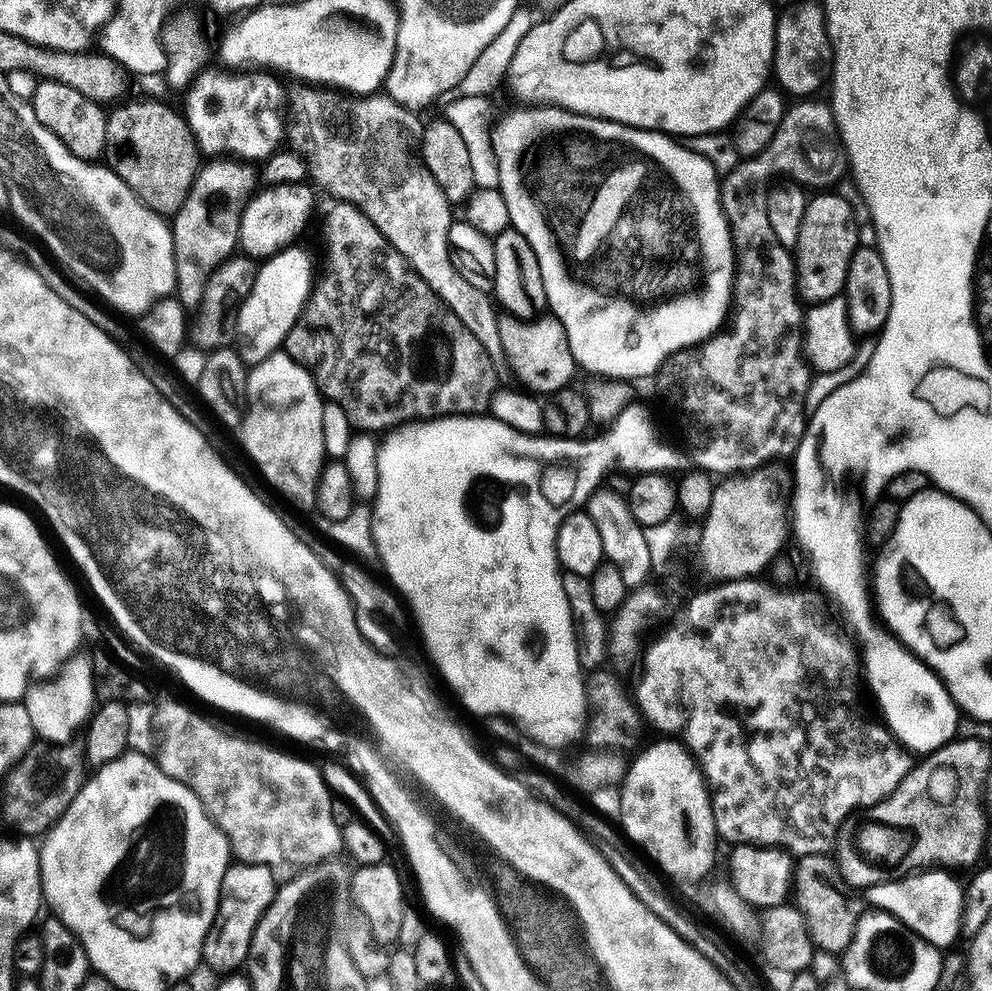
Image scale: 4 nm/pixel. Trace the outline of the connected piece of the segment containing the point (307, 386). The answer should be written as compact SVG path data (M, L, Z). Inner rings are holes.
M277 350L270 353L262 362L251 365L248 370L248 403L244 414L244 423L238 429L240 440L244 443L244 448L248 451L250 459L256 463L256 468L289 500L292 504L297 504L300 508L315 509L316 506L316 491L318 490L320 471L325 466L326 455L323 448L323 434L322 434L322 412L325 406L325 399L321 396L319 390L316 388L316 381L313 373L307 368L303 368L301 364L294 358L290 358L288 353L283 350Z

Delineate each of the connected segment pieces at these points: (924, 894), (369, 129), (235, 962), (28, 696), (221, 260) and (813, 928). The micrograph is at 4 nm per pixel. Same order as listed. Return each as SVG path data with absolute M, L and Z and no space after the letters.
M935 866L917 870L870 886L866 890L866 900L873 909L889 912L894 918L898 918L898 922L902 922L912 932L917 932L926 942L938 949L948 950L962 936L960 919L964 909L965 885L956 876L959 875Z
M310 86L301 87L302 90L298 91L294 100L289 101L289 109L294 118L289 119L289 122L286 126L286 138L289 142L289 145L304 159L309 163L309 177L323 186L323 188L330 194L332 194L334 199L340 201L341 203L353 204L357 208L360 208L364 214L372 222L374 226L378 227L378 230L387 240L391 243L392 246L403 257L406 258L407 262L415 270L415 272L426 282L432 290L438 294L439 298L447 306L448 309L458 318L460 322L468 330L470 334L474 334L474 338L478 338L478 342L482 342L482 350L486 350L486 354L490 354L490 362L496 368L497 377L501 381L508 382L513 379L512 367L508 365L508 359L506 354L502 350L502 334L498 334L498 326L500 325L499 313L491 295L482 290L477 290L470 282L466 281L466 278L462 277L462 274L459 274L458 270L454 269L454 264L450 260L449 256L449 227L452 225L454 214L452 211L452 206L448 203L447 198L442 194L441 188L438 186L437 182L434 180L434 176L430 174L430 170L424 164L424 160L420 156L420 142L421 138L424 136L425 125L424 122L417 117L419 116L413 109L404 108L401 104L394 102L393 99L388 97L385 93L372 93L371 96L366 97L353 97L345 96L342 94L335 94L332 92L325 92L318 88L313 88Z
M239 862L229 863L226 874L222 878L220 901L218 902L216 917L210 926L210 930L206 934L204 954L202 957L205 965L209 964L214 971L220 972L219 974L232 974L245 967L248 959L248 951L250 950L250 942L254 938L254 930L258 926L260 919L264 917L264 911L271 906L272 899L276 897L277 887L277 873L271 872L271 870L266 866L258 866L257 864L241 864Z
M83 654L73 656L67 667L51 682L38 682L29 687L22 697L22 703L26 706L26 714L30 714L30 722L41 741L44 739L52 744L64 744L75 736L77 739L97 703L91 659Z
M208 162L205 168L203 165L186 194L184 205L171 217L176 259L174 296L186 310L199 309L204 302L210 278L237 251L240 242L240 215L232 207L239 196L247 197L258 184L257 173L255 176L248 168L251 167L244 162Z
M831 855L801 856L794 864L794 904L804 915L812 942L817 949L842 954L854 938L856 923L860 921L866 904L846 882L840 865Z

